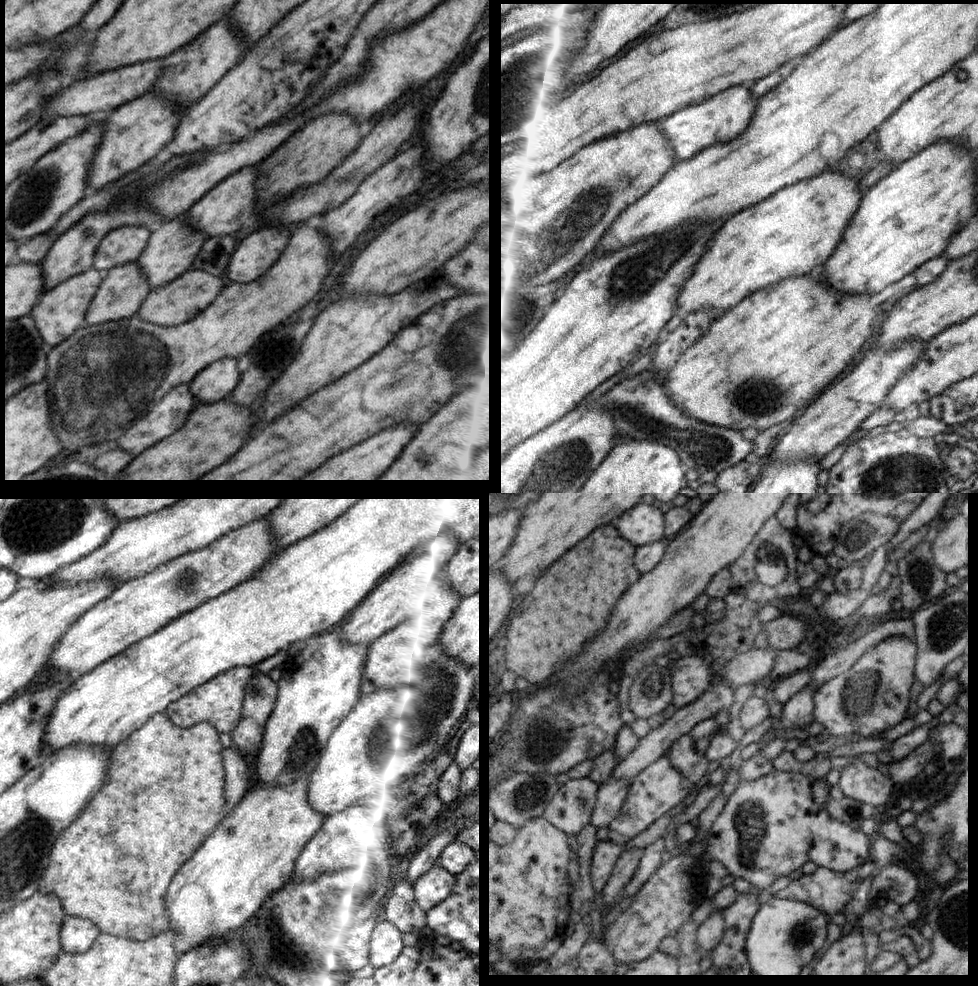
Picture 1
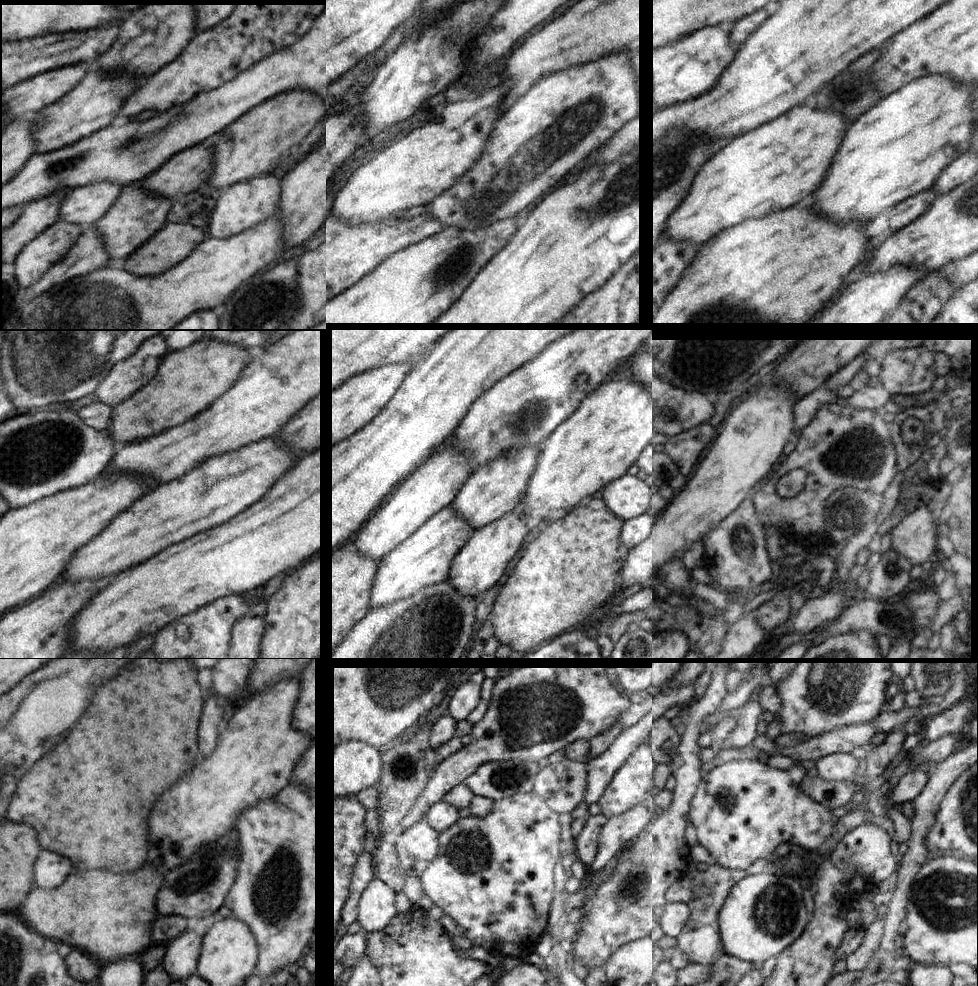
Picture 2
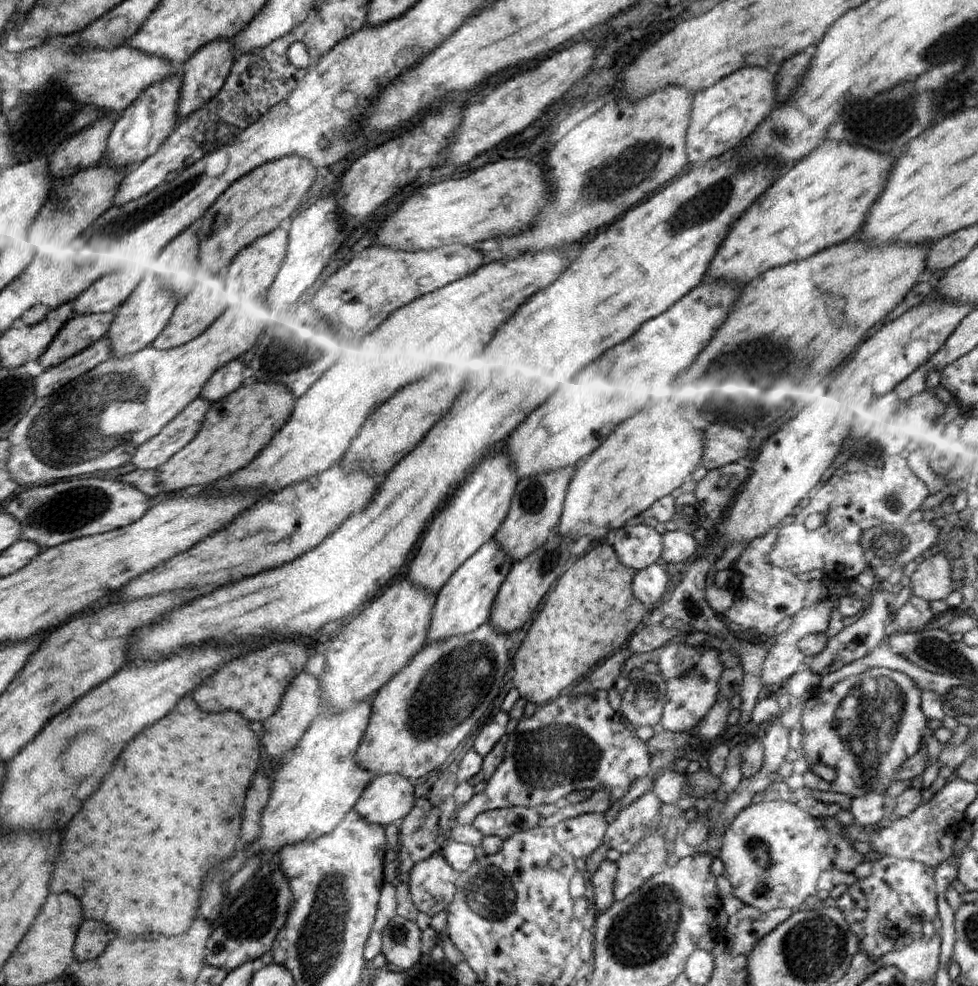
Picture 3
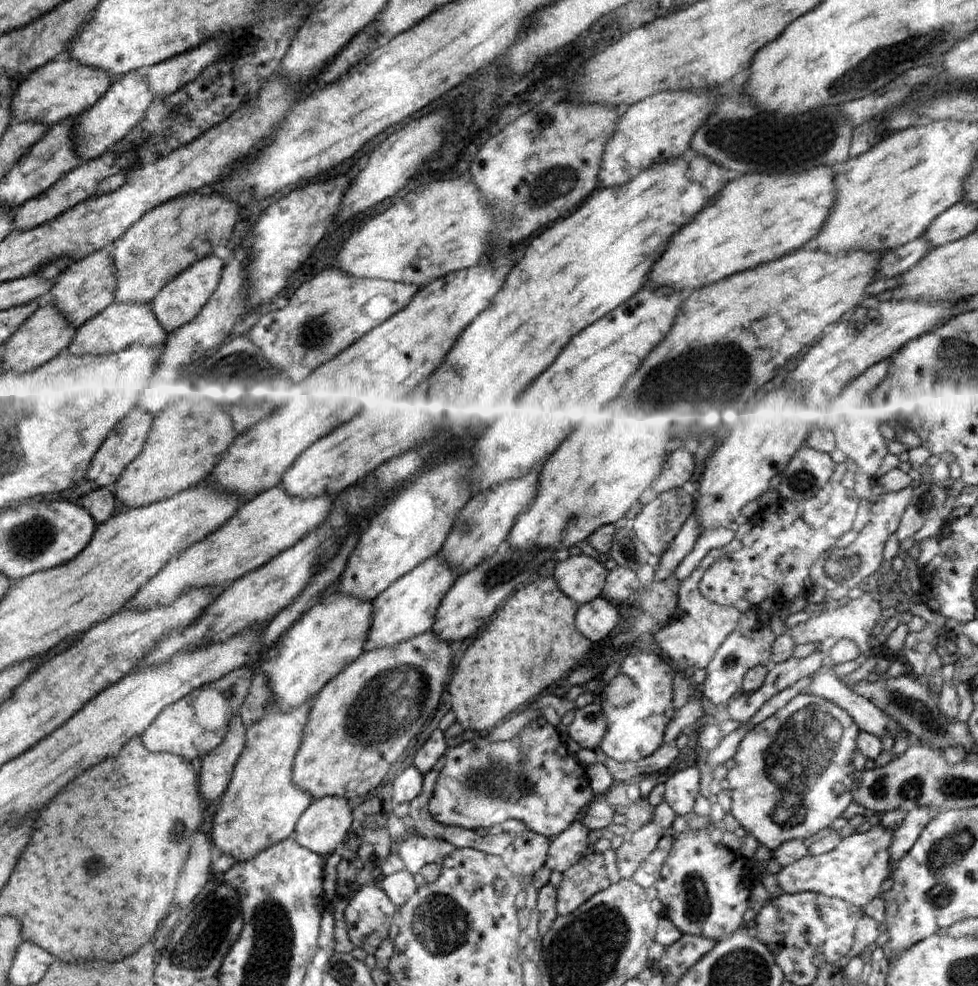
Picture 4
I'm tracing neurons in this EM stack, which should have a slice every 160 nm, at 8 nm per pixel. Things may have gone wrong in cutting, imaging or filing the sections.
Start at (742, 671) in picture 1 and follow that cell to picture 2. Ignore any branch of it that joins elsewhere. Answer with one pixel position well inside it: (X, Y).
(744, 638)

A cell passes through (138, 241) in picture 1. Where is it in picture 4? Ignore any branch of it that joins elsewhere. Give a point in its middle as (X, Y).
(18, 292)

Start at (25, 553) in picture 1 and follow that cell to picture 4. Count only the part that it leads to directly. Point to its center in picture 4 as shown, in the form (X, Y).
(34, 537)

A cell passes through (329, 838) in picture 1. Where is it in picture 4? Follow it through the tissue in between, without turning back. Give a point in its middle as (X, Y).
(327, 822)

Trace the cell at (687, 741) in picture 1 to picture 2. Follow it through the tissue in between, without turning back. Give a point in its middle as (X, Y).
(660, 740)

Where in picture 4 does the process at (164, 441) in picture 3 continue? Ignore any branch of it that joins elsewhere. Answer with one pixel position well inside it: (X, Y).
(126, 442)

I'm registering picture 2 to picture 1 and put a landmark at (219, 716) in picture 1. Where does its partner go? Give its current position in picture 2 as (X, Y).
(200, 649)

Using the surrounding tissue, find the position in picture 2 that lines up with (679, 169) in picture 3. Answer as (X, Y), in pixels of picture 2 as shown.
(634, 114)

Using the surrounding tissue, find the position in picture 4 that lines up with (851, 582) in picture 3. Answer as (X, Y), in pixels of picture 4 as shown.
(790, 613)

